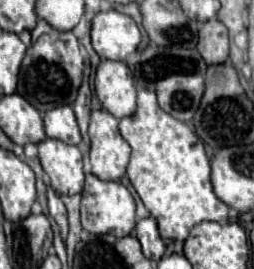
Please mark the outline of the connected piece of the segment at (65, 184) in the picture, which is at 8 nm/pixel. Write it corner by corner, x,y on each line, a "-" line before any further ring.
43,139
39,143
39,159
49,175
51,187
59,195
75,195
83,191
83,155
77,145
67,145
59,139

